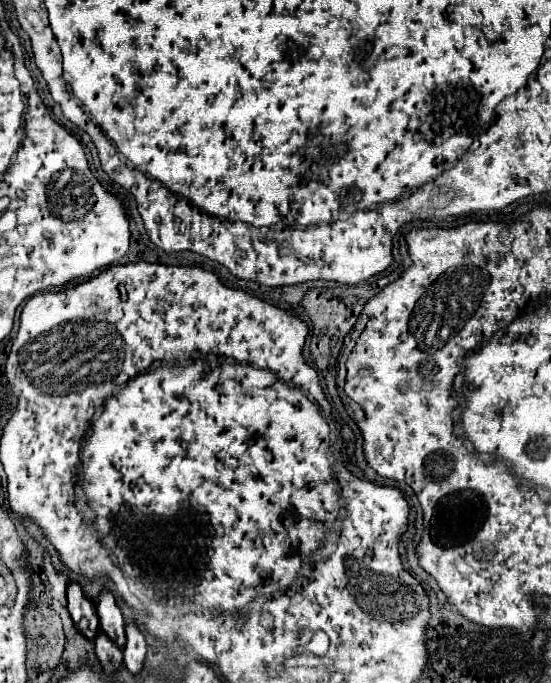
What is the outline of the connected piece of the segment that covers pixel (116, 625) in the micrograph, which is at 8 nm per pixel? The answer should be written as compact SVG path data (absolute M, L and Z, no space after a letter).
M110 592L100 594L98 618L100 618L100 630L106 632L106 636L110 636L110 640L114 640L114 644L118 644L118 648L122 650L126 644L126 634L124 634L126 624L124 624L122 612L116 606L116 600Z

